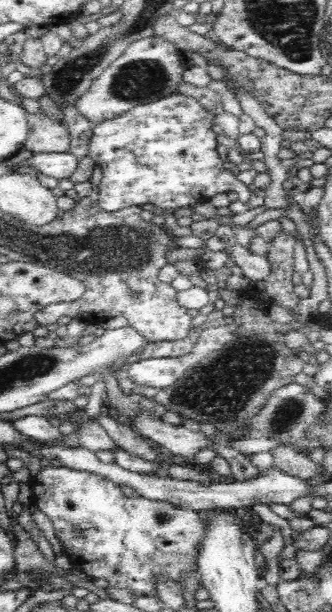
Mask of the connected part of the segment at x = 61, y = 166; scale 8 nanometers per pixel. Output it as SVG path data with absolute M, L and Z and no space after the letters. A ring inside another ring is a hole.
M69 151L32 154L22 161L25 166L31 166L39 174L56 178L58 181L69 179L78 168L77 158Z

